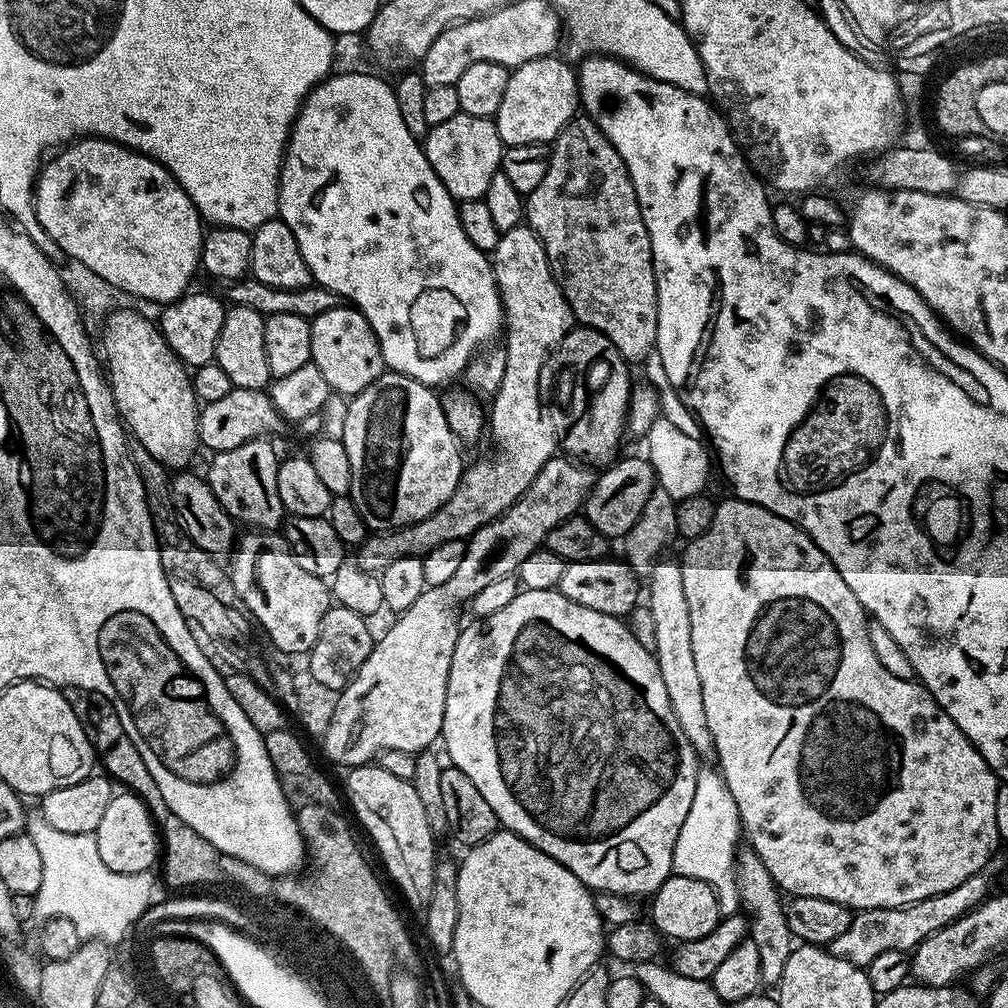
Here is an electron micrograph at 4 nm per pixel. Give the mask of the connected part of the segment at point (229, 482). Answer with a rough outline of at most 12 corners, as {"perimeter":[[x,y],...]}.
{"perimeter":[[271,439],[217,452],[206,481],[232,519],[276,530],[280,460]]}

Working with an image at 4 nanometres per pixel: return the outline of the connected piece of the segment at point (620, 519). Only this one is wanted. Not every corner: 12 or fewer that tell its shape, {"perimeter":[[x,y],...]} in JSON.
{"perimeter":[[643,455],[617,459],[595,477],[582,515],[623,538],[656,489]]}

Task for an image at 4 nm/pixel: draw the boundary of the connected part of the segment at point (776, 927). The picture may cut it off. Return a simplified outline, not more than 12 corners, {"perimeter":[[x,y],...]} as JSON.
{"perimeter":[[750,846],[736,889],[758,946],[760,978],[779,985],[794,947],[782,893]]}

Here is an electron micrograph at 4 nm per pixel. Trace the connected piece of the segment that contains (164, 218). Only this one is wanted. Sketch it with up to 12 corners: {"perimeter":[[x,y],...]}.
{"perimeter":[[61,147],[36,217],[65,257],[167,306],[206,228],[156,160]]}

